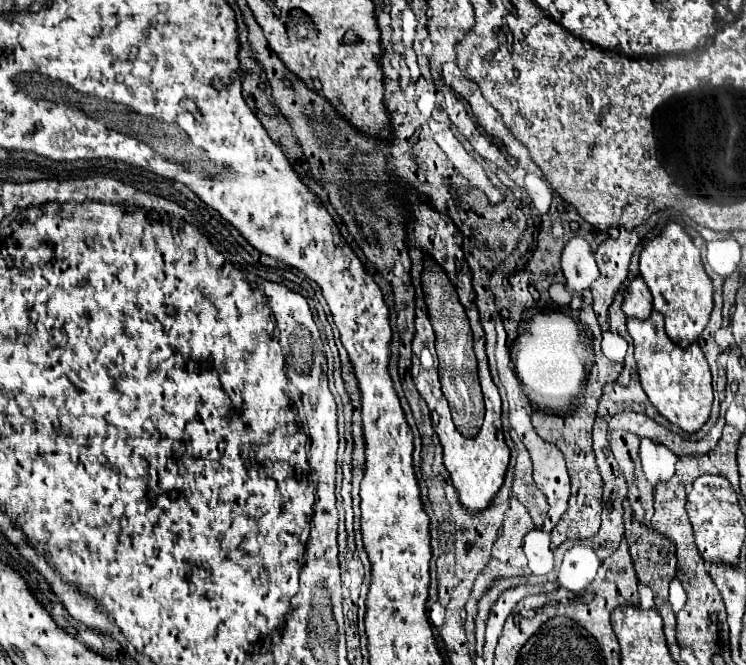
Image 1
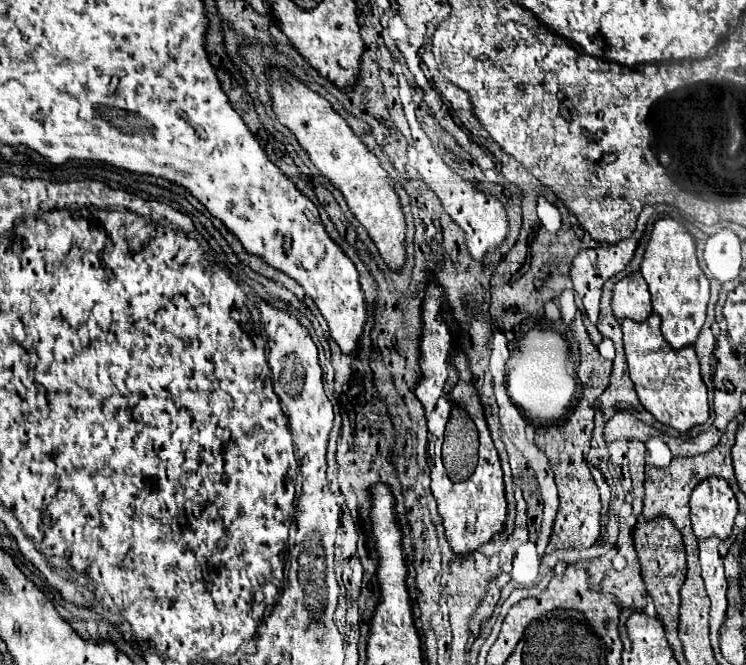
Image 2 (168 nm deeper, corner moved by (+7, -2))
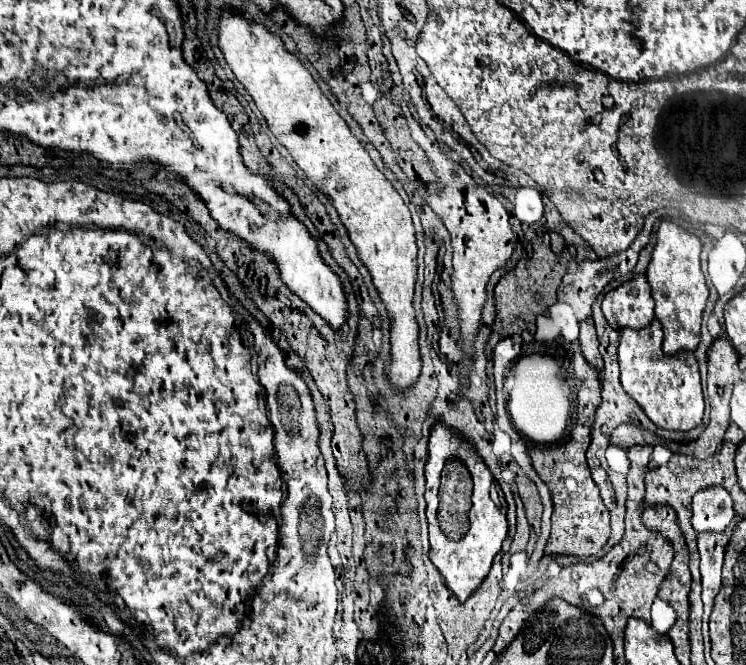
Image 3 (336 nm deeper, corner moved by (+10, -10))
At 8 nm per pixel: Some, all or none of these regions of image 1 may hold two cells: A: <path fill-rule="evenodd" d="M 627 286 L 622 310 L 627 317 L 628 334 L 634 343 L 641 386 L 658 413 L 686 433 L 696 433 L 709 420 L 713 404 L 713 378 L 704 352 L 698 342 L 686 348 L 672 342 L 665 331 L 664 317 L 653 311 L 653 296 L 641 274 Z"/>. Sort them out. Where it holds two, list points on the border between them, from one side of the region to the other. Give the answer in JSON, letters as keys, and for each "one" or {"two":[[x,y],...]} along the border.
{"A":{"two":[[652,310],[645,319],[638,317],[627,319]]}}

